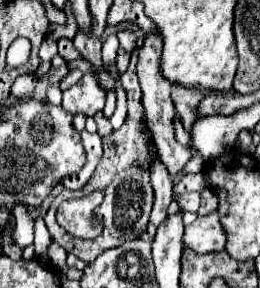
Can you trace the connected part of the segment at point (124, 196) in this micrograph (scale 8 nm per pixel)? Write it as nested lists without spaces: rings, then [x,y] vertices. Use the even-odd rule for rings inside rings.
[[[138,50],[132,52],[132,62],[130,62],[130,70],[120,78],[122,88],[126,90],[126,98],[128,98],[128,118],[124,122],[124,126],[120,130],[114,130],[112,134],[102,138],[102,146],[104,146],[104,156],[98,164],[98,168],[94,170],[92,178],[88,180],[88,184],[81,191],[71,191],[66,188],[57,196],[50,209],[46,213],[45,222],[49,230],[50,236],[54,242],[58,242],[62,248],[66,248],[68,252],[76,254],[78,258],[82,258],[84,262],[92,262],[94,258],[98,258],[104,250],[114,248],[126,240],[134,240],[138,238],[142,232],[146,232],[148,226],[148,218],[150,218],[150,210],[152,210],[152,190],[150,190],[150,176],[148,176],[148,166],[150,166],[150,150],[146,150],[146,138],[152,138],[150,132],[146,132],[144,136],[140,136],[138,130],[138,122],[142,122],[144,110],[142,110],[142,100],[140,100],[140,86],[138,86],[138,78],[136,78],[136,60],[138,58]],[[130,154],[148,154],[146,160],[146,168],[138,168],[138,166],[130,166]],[[92,190],[102,190],[106,194],[102,206],[98,208],[98,214],[102,216],[102,224],[104,224],[104,232],[100,234],[100,238],[96,240],[78,240],[74,238],[70,232],[58,226],[56,220],[56,212],[60,204],[70,198],[82,197],[91,193]]]

